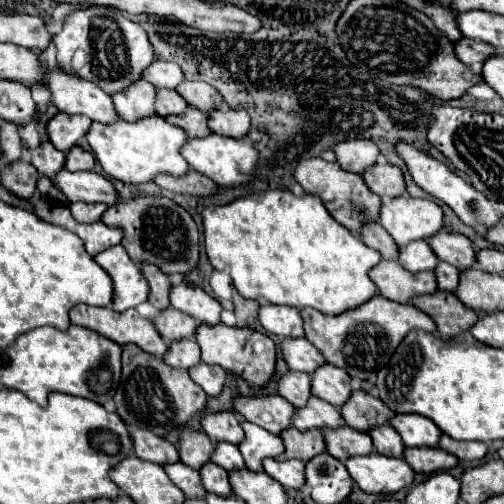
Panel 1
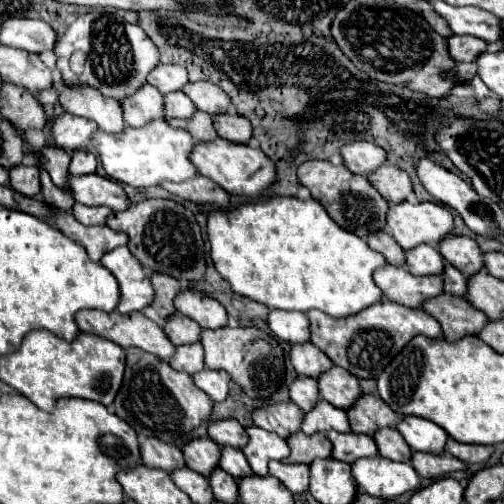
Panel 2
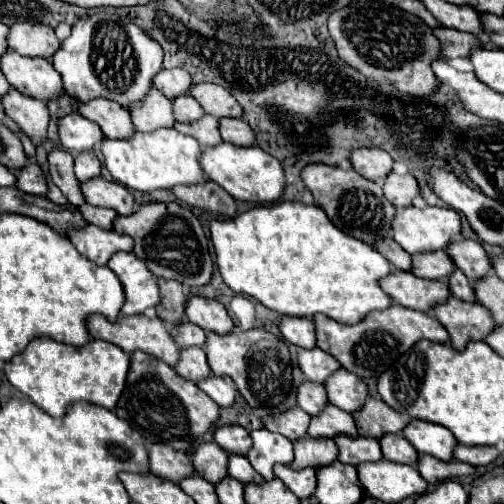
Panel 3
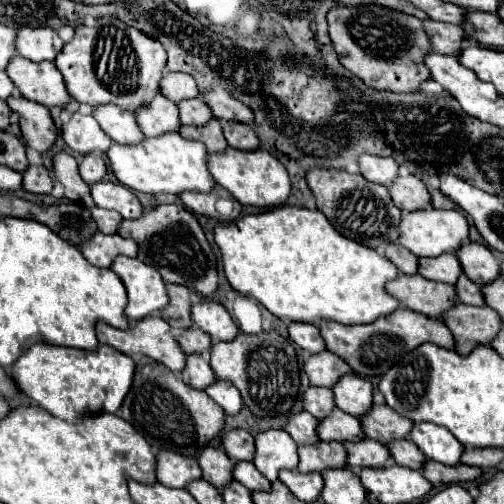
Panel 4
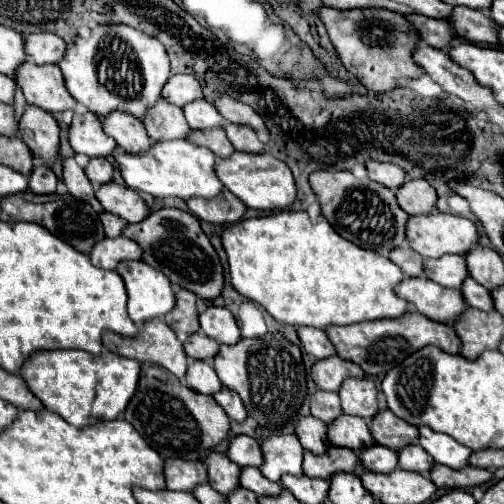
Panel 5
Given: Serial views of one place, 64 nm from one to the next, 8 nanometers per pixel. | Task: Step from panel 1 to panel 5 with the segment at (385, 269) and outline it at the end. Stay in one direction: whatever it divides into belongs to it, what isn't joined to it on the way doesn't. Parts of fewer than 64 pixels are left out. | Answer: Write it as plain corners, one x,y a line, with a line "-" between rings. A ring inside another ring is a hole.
424,276
404,278
400,284
396,284
394,292
396,296
414,304
420,314
436,322
452,322
468,308
460,290
444,288

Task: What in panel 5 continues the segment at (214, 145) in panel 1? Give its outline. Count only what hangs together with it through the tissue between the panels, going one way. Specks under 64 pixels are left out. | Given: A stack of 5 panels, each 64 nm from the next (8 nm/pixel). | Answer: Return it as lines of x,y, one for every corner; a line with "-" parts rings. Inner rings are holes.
234,152
226,160
218,158
216,176
234,196
238,196
248,208
254,208
254,210
280,212
290,208
296,198
296,184
290,168
282,160
274,158
270,152
260,152
260,154

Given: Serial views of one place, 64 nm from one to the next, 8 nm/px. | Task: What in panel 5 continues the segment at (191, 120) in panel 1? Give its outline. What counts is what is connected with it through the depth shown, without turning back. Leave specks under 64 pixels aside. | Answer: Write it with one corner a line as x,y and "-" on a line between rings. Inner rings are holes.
210,128
210,130
204,130
204,132
190,130
188,136
186,136
186,140
210,148
218,158
228,158
234,152
232,144
226,138
224,128

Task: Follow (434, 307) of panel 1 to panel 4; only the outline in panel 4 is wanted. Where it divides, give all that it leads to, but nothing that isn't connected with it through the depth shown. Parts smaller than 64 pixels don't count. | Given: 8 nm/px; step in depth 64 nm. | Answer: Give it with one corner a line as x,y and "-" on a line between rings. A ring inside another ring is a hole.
456,302
450,310
446,310
442,314
442,320
456,340
454,350
462,356
480,344
490,344
490,340
502,328
502,322
492,308
468,306
462,302

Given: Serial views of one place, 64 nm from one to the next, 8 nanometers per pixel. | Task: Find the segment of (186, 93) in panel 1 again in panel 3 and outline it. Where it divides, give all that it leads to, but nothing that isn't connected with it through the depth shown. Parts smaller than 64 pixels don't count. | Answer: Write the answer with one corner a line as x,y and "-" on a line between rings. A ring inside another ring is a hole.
200,82
190,88
190,96
204,108
206,114
212,114
216,118
244,118
244,110
236,100
230,96
228,90
220,88
218,84

